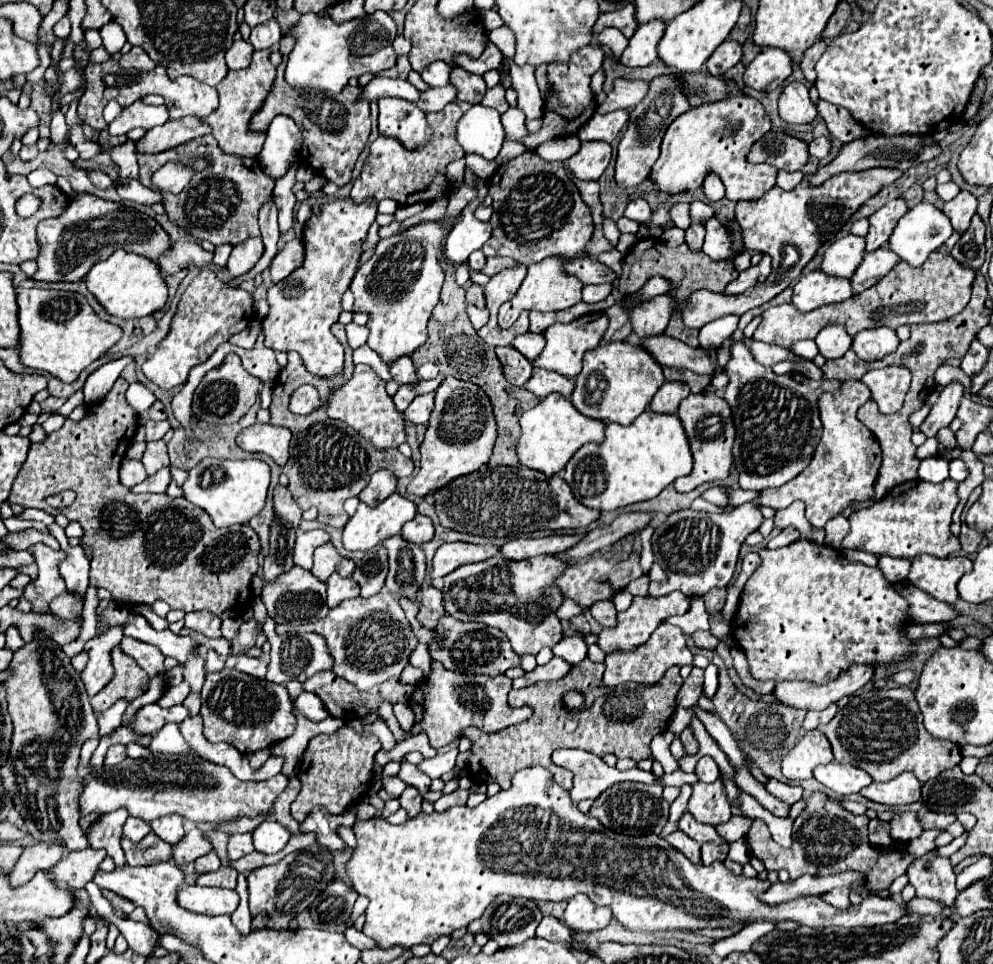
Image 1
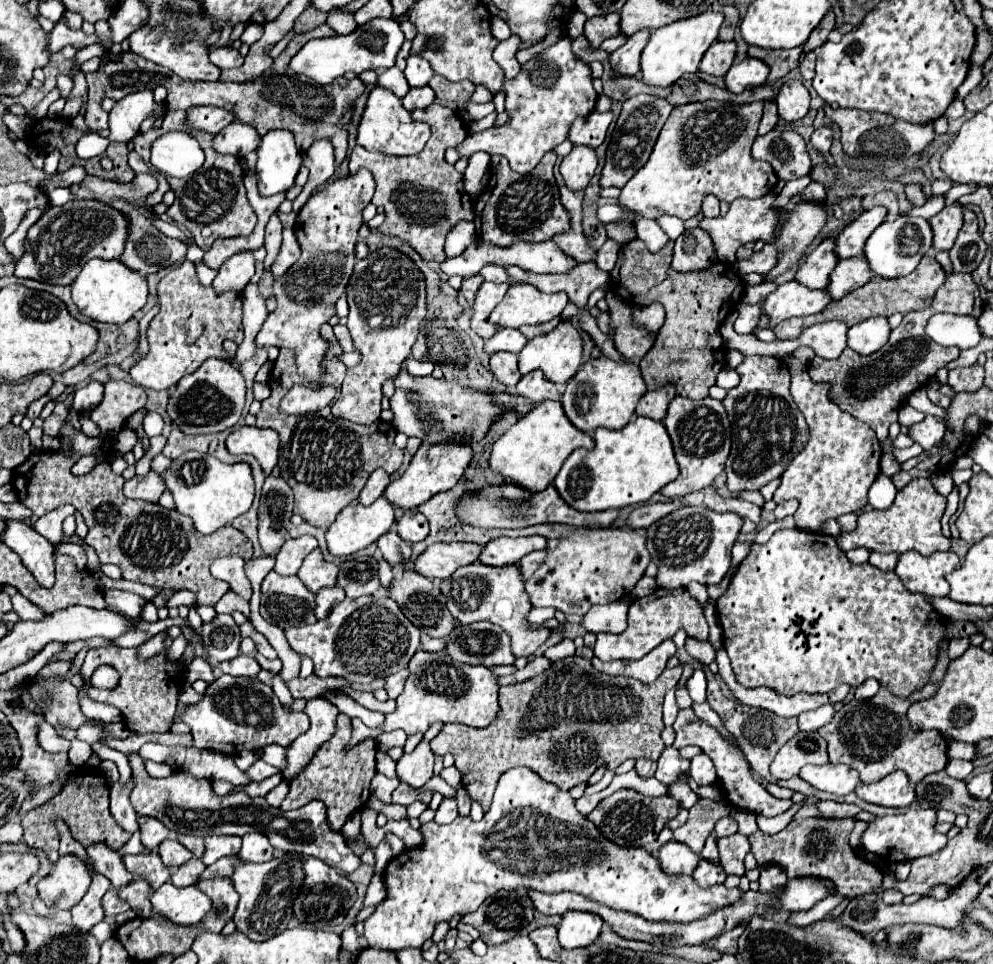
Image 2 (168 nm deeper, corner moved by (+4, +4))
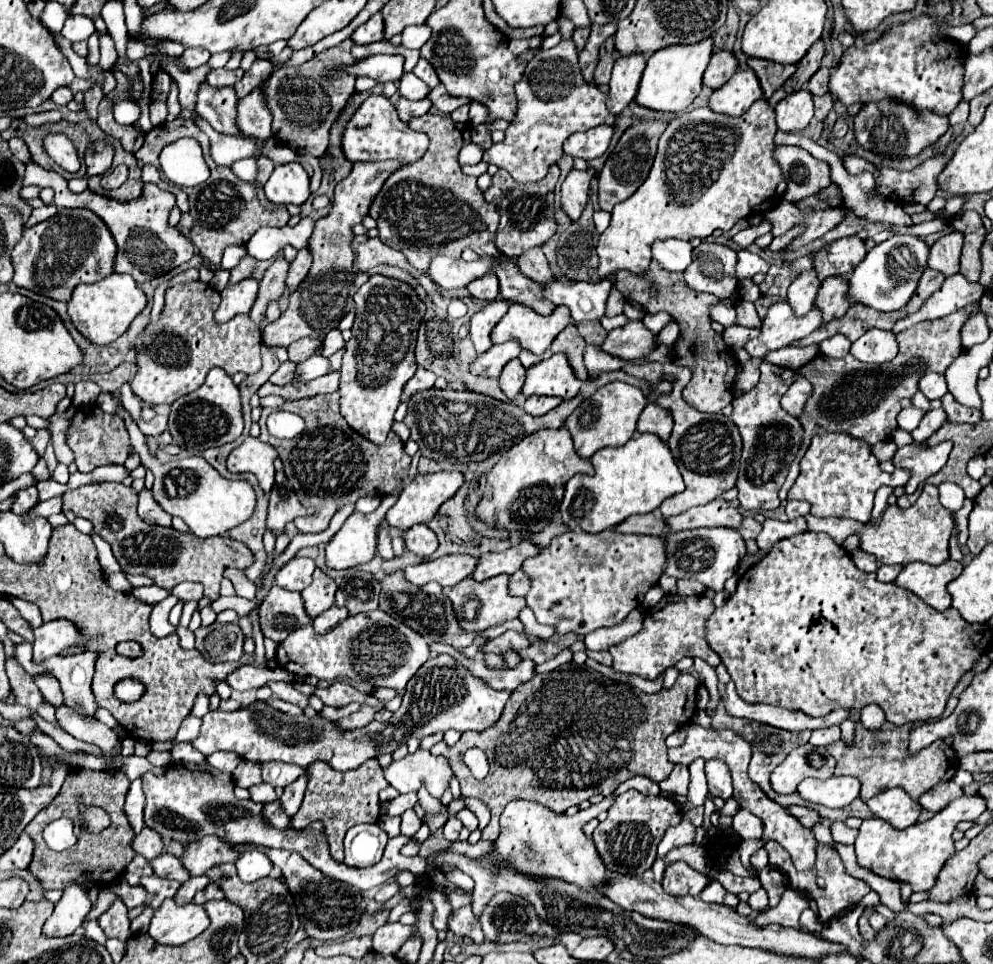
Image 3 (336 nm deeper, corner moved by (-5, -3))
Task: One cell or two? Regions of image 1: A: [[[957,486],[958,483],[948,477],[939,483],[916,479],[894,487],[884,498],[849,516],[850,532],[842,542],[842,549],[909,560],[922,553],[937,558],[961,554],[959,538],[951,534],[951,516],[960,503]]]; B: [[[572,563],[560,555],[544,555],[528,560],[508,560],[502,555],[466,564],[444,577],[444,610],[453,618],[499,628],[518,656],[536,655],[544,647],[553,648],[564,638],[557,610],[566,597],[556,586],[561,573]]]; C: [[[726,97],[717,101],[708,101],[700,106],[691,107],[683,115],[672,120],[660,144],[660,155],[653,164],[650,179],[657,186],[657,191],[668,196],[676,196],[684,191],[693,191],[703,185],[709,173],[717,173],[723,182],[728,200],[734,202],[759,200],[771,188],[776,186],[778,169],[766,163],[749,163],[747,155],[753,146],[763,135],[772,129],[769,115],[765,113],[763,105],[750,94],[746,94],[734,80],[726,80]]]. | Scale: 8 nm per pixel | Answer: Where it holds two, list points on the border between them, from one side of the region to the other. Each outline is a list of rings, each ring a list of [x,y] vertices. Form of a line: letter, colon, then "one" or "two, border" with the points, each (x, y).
A: one
B: one
C: one

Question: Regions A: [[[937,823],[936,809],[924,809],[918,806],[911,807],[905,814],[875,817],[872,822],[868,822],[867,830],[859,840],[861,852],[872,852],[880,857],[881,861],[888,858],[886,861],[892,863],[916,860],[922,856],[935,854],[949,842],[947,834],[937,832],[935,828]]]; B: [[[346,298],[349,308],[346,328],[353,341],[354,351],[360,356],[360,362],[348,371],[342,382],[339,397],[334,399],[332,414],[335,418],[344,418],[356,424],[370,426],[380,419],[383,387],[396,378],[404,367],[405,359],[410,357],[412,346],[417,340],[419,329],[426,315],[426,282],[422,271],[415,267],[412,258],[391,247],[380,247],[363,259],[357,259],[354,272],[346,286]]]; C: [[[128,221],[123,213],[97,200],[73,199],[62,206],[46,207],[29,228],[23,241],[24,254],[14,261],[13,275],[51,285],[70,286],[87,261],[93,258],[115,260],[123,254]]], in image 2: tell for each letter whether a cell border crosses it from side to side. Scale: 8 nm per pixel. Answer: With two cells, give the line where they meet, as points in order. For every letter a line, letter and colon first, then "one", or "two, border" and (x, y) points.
A: one
B: one
C: one

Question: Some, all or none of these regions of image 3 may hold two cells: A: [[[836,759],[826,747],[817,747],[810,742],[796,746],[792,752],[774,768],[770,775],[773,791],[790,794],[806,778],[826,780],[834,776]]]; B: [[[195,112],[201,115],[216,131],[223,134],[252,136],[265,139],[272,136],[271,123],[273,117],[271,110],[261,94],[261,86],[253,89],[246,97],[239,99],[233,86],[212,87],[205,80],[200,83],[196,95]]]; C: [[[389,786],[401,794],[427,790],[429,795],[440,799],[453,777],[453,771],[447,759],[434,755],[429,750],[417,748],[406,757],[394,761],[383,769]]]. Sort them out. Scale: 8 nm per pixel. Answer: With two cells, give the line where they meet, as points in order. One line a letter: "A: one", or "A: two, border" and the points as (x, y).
A: one
B: two, border (239, 100), (236, 103), (234, 120), (240, 133)
C: one

